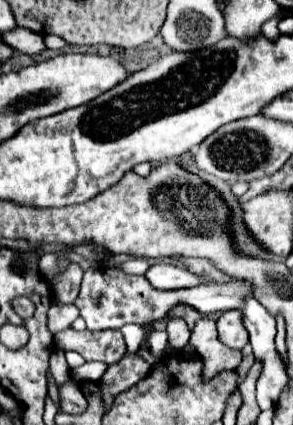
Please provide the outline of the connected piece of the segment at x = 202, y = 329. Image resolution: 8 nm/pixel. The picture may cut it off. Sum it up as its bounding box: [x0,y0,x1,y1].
[189,316,241,382]

